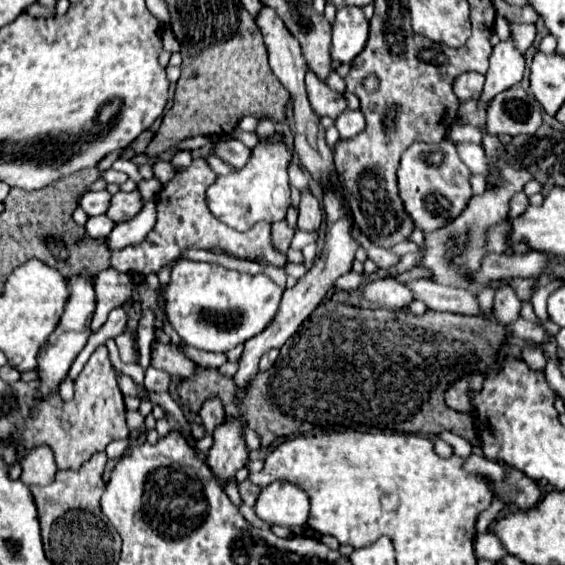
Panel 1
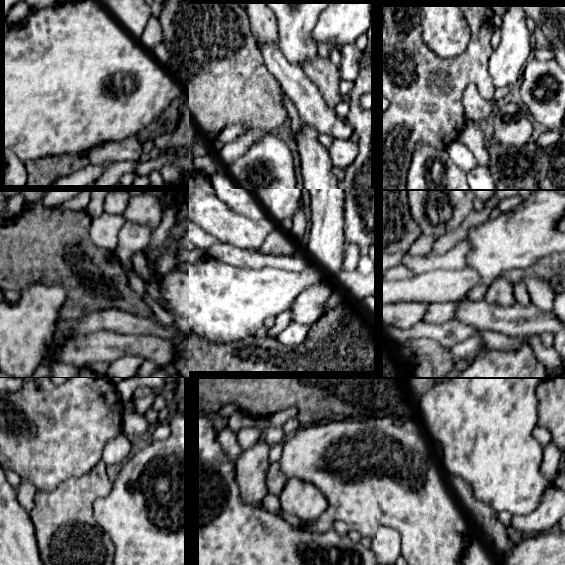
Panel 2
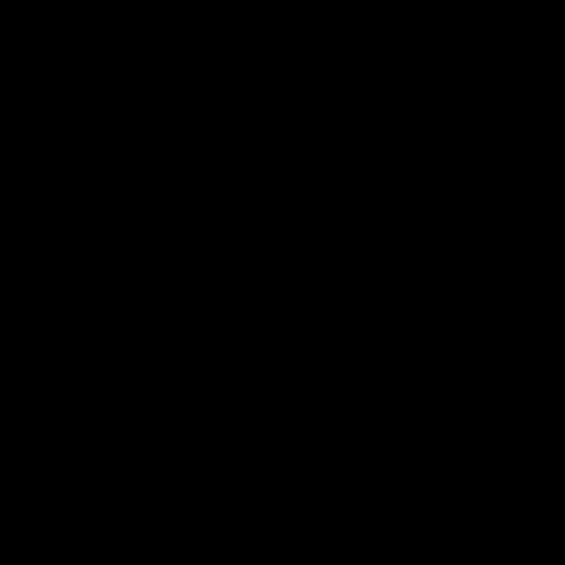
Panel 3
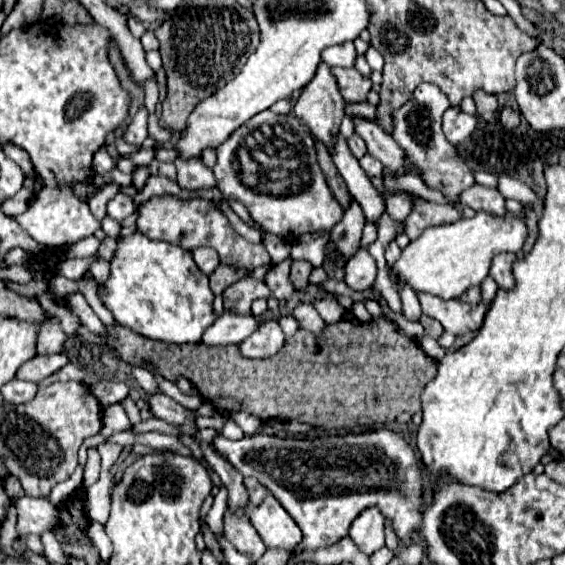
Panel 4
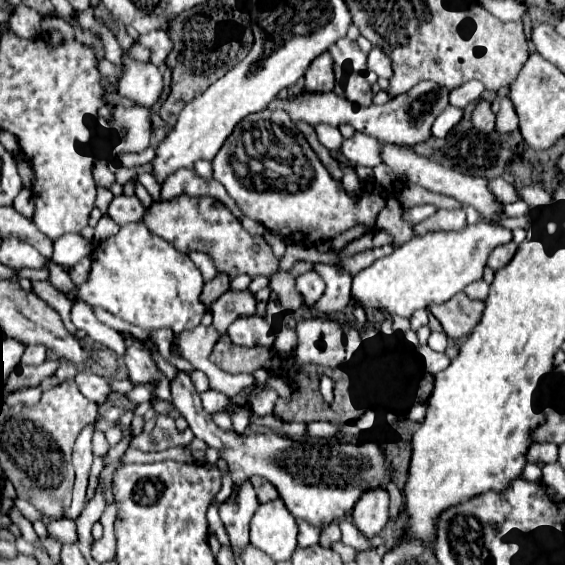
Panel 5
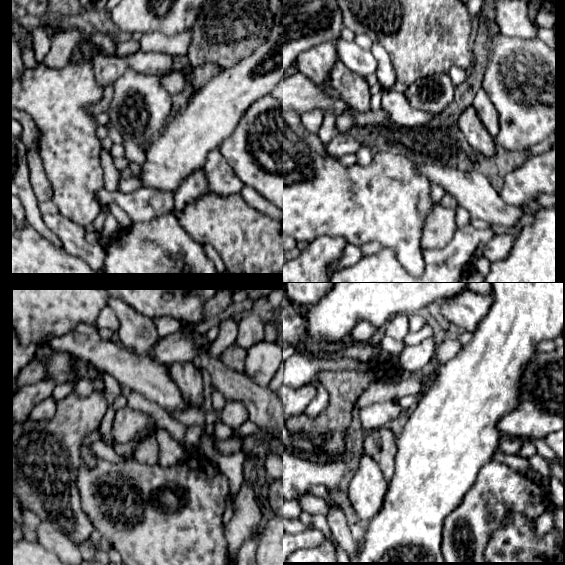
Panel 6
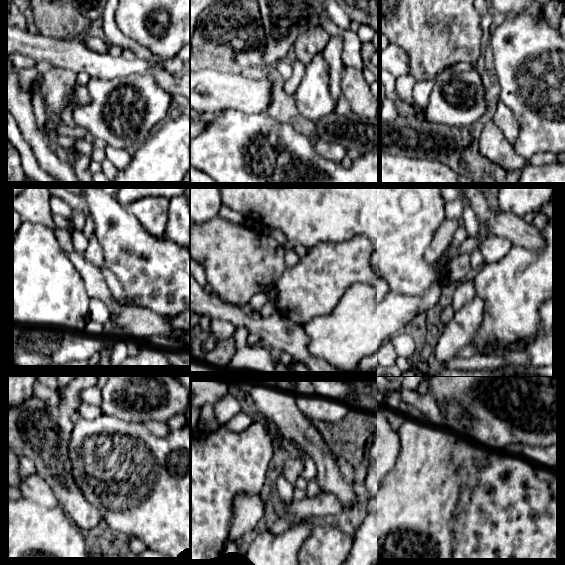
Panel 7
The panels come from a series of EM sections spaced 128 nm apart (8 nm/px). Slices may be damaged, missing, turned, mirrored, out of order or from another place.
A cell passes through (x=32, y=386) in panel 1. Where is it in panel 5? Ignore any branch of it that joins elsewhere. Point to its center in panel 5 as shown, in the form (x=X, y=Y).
(x=34, y=445)

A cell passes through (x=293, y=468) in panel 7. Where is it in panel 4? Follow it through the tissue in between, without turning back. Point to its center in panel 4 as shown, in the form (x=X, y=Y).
(x=257, y=492)

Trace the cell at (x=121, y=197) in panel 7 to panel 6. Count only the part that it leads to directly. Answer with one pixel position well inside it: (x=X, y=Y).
(x=293, y=13)

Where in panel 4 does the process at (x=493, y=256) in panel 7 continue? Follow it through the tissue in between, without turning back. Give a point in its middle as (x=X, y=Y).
(x=501, y=268)

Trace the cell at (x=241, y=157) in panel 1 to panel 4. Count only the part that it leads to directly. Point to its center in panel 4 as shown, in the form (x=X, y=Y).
(x=191, y=175)

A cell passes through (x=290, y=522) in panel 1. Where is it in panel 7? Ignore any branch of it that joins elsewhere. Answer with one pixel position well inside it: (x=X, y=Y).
(x=275, y=559)

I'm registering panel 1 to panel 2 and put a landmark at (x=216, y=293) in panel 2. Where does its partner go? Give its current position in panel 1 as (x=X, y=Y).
(x=197, y=299)

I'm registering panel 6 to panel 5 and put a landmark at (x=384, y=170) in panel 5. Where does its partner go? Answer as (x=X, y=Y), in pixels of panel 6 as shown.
(x=375, y=166)

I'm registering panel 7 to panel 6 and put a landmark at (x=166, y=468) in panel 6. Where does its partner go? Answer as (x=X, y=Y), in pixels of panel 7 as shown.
(x=169, y=437)

